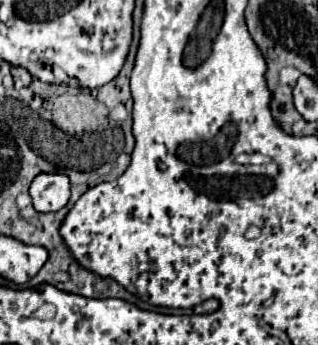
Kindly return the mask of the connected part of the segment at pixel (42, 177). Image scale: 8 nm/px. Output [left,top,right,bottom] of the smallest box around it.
[30,173,70,213]

